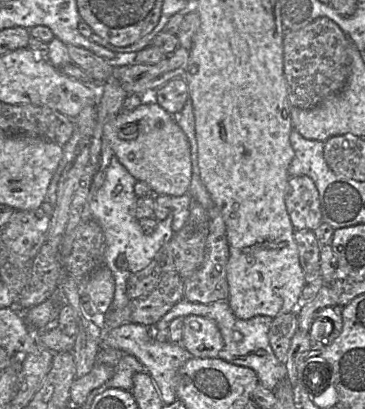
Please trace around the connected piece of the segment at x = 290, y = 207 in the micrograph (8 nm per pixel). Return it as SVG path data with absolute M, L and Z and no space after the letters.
M308 176L289 177L285 205L294 230L314 231L322 223L319 193Z

